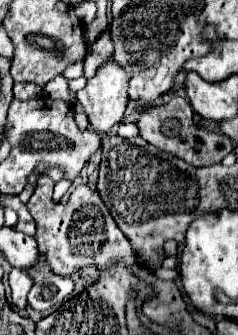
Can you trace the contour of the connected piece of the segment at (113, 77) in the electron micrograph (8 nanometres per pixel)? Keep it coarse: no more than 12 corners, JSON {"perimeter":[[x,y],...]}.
{"perimeter":[[109,59],[77,91],[89,127],[123,119],[129,75]]}

